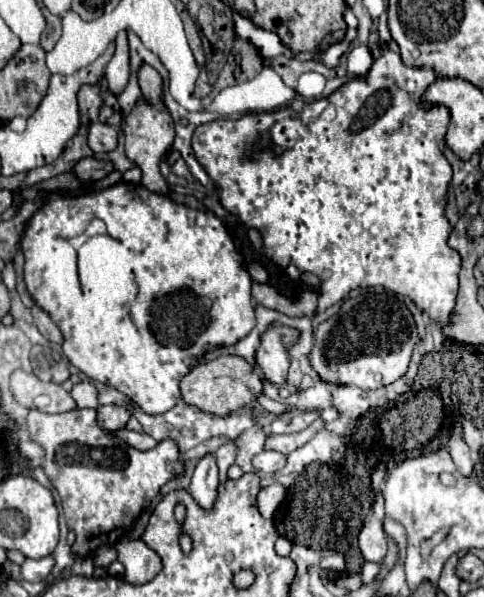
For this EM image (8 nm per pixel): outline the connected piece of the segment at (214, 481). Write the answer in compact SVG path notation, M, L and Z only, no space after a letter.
M212 453L204 455L192 475L192 483L190 483L190 495L194 497L194 501L198 503L198 507L202 507L204 511L210 511L214 507L216 495L218 495L218 467L216 467L216 459Z

